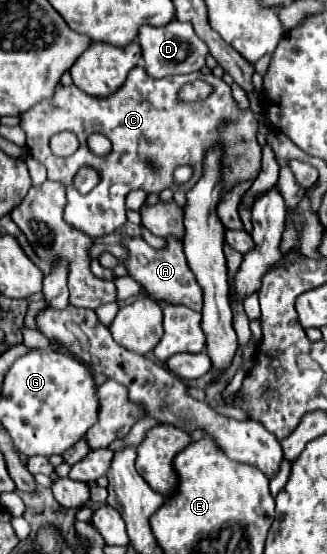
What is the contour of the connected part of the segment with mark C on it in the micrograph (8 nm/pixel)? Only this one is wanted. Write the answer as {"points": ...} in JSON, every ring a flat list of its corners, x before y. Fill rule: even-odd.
{"points":[[136,66,130,70,126,82,116,90,112,92,110,96,104,96,104,98,96,98,96,96,90,96,86,92,82,92,78,86,62,86,58,84,52,98,46,98,42,102,38,102,36,106,32,106,30,110,22,112,20,114,20,128,26,132,26,146,30,148,32,152,32,158,38,160,40,164,46,166,48,170,48,180,54,180,54,182,60,182,64,188,66,188,66,206,64,206,64,220,66,224,70,224,72,228,76,228,78,232,90,236,90,238,98,238,98,236,104,236,104,234,110,234,114,230,118,230,120,226,124,226,124,198,130,190,138,190,142,188,144,192,162,192,164,188,172,188,174,192,176,190,182,190,182,192,188,192,188,188,200,180,200,172,202,172,202,158,204,158,204,148,208,148,208,144,212,144,212,136,224,136,224,140,228,140,228,152,232,152,232,168,228,168,228,176,224,176,224,180,228,180,226,188,224,188,224,194,238,182,238,180,248,180,248,178,254,178,258,172,260,172,260,156,262,156,262,148,260,144,256,142,256,130,258,130,258,116,252,112,252,110,238,110,236,108,236,102,232,100,232,94,230,94,230,86,222,80,222,78,216,78,212,74,202,74,202,72,192,72,192,74,184,74,184,76,166,76,166,78,150,78,142,66],[192,80,204,80,208,82,214,90,210,92,208,98,204,100,198,100,198,102,184,102,178,98,178,92,184,84,192,82],[56,132,74,132,78,142,80,142,80,148,68,156,68,158,58,158,52,154,50,150,50,138,56,134],[90,134,104,134,110,142,112,142,112,152,108,156,96,156,90,152,86,140],[148,136,150,136,150,158,156,160,156,164,160,164,160,176,156,176,156,172,152,172,152,168,148,168,148,154,146,154,146,148,148,148],[82,166,90,166,98,172,100,176,100,182,102,186,96,186,90,194,80,194,76,188,74,188,74,178,72,174,76,174],[178,166,190,166,194,170,192,178,184,184,176,184,174,182,174,170]]}

